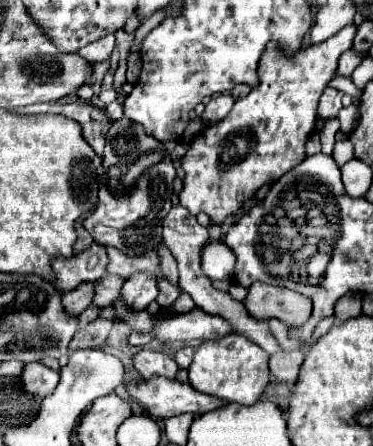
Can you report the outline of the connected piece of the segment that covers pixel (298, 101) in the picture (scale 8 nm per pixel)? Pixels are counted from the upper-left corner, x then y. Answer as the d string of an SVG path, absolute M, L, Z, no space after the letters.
M343 27L343 31L335 33L323 43L309 45L307 49L297 49L295 53L285 53L281 43L269 41L267 49L261 55L259 61L259 83L251 87L251 93L243 99L237 99L231 113L213 125L207 125L199 131L197 137L193 137L185 159L183 159L183 191L179 193L179 201L183 207L191 211L191 215L197 215L199 211L205 211L213 221L223 223L227 215L235 213L241 203L251 197L259 187L265 183L277 181L283 173L293 169L297 163L305 159L305 143L309 135L315 131L317 123L317 103L329 81L337 75L337 63L341 53L353 47L355 27Z

